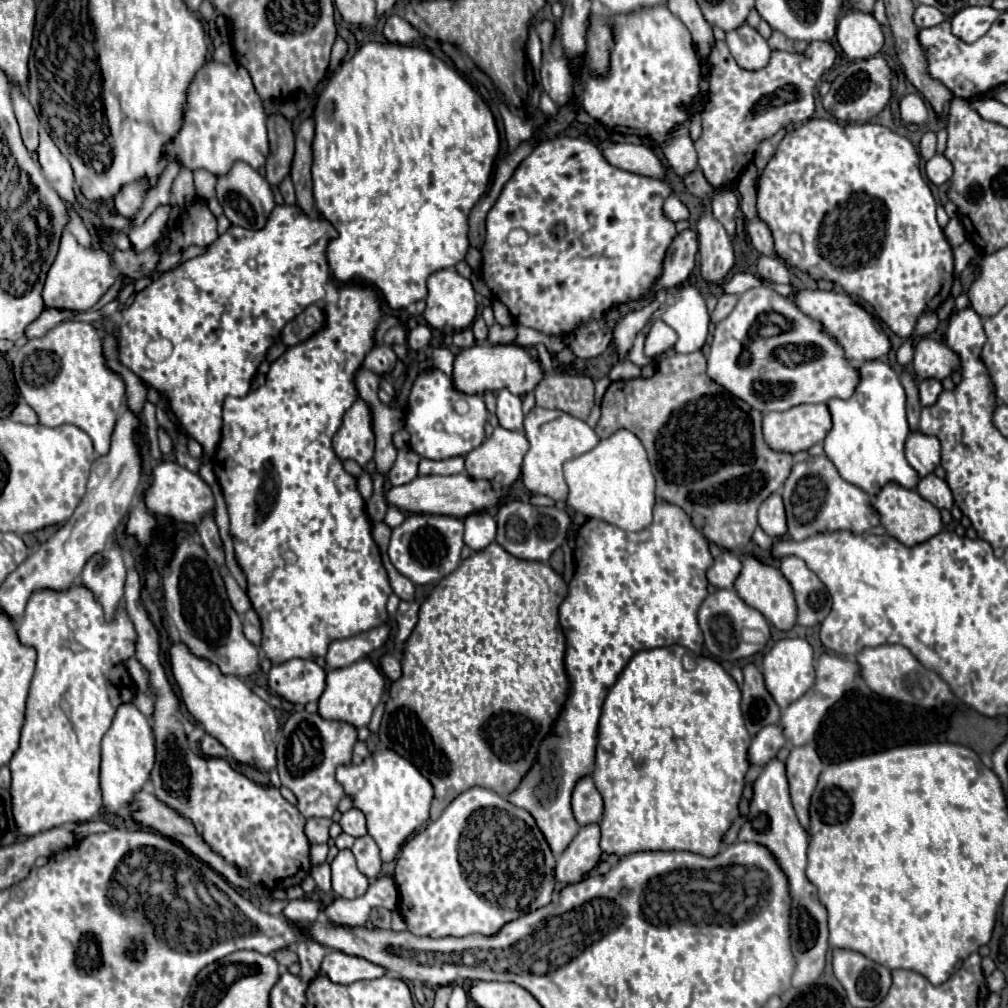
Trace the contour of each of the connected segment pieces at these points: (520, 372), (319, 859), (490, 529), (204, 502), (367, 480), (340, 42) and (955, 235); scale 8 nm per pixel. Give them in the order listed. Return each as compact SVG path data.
M476 344L472 348L460 350L454 358L454 370L452 370L452 386L458 392L464 394L484 394L484 392L498 392L502 388L510 390L512 394L526 394L538 386L542 380L544 370L540 362L534 362L530 354L518 346L518 344L502 344L502 346L490 346L490 344Z
M314 844L310 850L310 860L312 864L322 864L328 854L328 844Z
M474 512L464 518L464 542L472 550L484 550L496 538L496 520L488 512Z
M160 462L152 470L154 482L146 492L146 506L154 514L170 516L178 522L188 522L188 524L200 524L200 520L206 514L214 516L214 496L210 486L194 472L178 466L176 462Z
M362 472L362 476L358 478L358 492L360 492L362 500L368 502L370 494L372 494L372 478L370 478L368 472Z
M338 36L336 42L334 42L334 46L332 46L332 56L330 56L328 72L334 72L334 70L340 66L342 58L346 56L346 52L348 52L348 44L346 44L346 40L344 40L342 36Z
M952 218L952 220L948 222L948 226L944 228L944 234L946 234L946 238L948 238L948 242L950 242L952 248L960 246L960 244L966 240L966 238L964 238L964 230L962 230L958 218Z

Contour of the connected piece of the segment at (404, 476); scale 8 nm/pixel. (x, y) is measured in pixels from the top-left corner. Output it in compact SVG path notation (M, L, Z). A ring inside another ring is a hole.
M410 448L398 450L396 462L390 468L390 472L386 474L390 484L400 486L400 484L406 484L406 482L414 480L418 476L418 460L420 460L420 456L416 452L412 452Z

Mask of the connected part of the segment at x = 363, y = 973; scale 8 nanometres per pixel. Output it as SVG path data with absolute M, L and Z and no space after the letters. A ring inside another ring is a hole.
M328 952L324 956L320 974L330 976L332 982L338 984L352 984L356 980L366 980L366 978L380 978L384 976L388 970L380 968L378 964L372 964L360 956L348 956L344 952Z

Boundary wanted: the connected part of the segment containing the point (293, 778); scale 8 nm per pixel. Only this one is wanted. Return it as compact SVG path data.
M294 712L286 724L280 728L276 734L276 770L280 776L282 786L290 788L298 800L298 810L302 812L304 818L330 818L336 812L336 806L340 798L344 796L344 790L340 788L336 780L336 768L340 764L350 764L352 762L352 748L356 744L356 728L352 728L346 722L334 722L334 720L324 720L318 714L308 714L308 712Z

